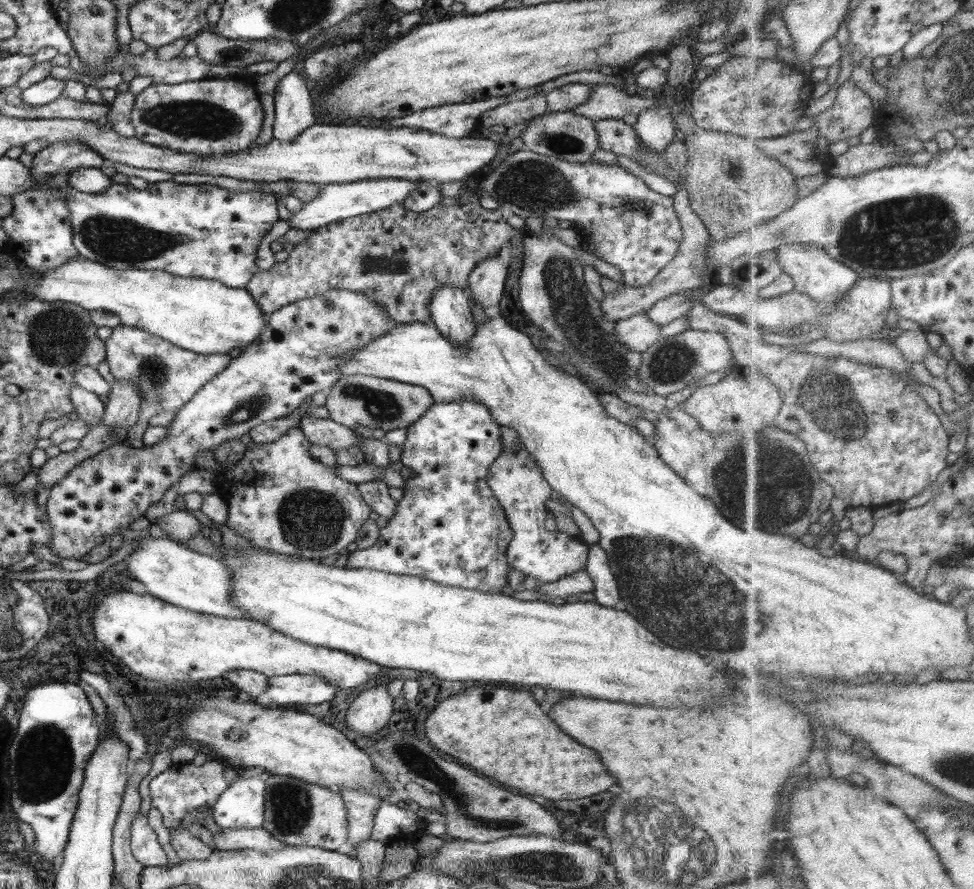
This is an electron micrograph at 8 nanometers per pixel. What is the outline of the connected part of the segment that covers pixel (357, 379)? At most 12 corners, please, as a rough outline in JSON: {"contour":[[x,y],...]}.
{"contour":[[344,375],[328,418],[376,433],[408,428],[435,403],[427,388]]}

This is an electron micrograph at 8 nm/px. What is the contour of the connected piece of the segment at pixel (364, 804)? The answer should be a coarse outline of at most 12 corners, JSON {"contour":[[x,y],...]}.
{"contour":[[342,788],[348,820],[348,856],[371,836],[382,800]]}

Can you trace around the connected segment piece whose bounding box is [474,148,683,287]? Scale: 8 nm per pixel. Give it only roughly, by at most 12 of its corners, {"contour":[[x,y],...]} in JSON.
{"contour":[[522,149],[474,189],[572,222],[639,287],[676,256],[673,196]]}

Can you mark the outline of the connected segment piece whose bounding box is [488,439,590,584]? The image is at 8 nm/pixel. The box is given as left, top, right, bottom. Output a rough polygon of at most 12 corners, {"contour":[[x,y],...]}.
{"contour":[[520,439],[492,461],[488,486],[514,532],[512,569],[557,582],[590,546],[545,528],[554,490]]}

